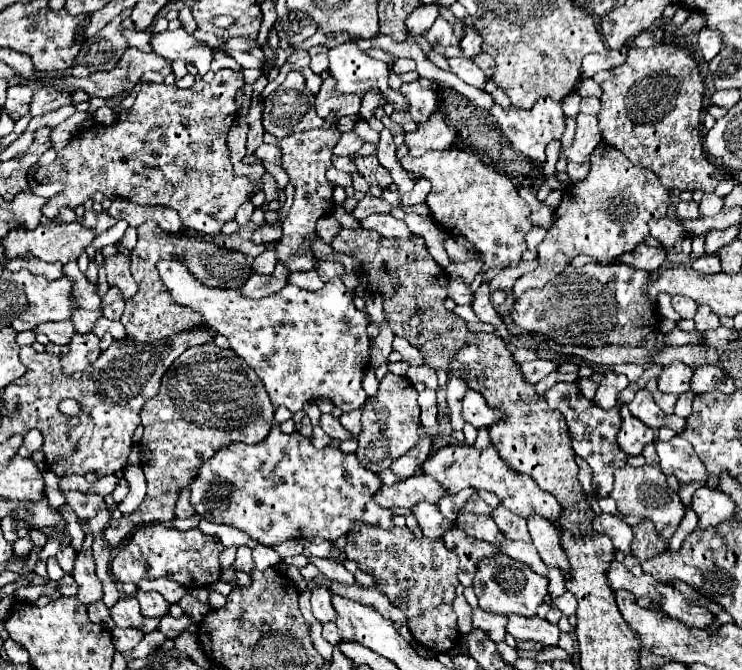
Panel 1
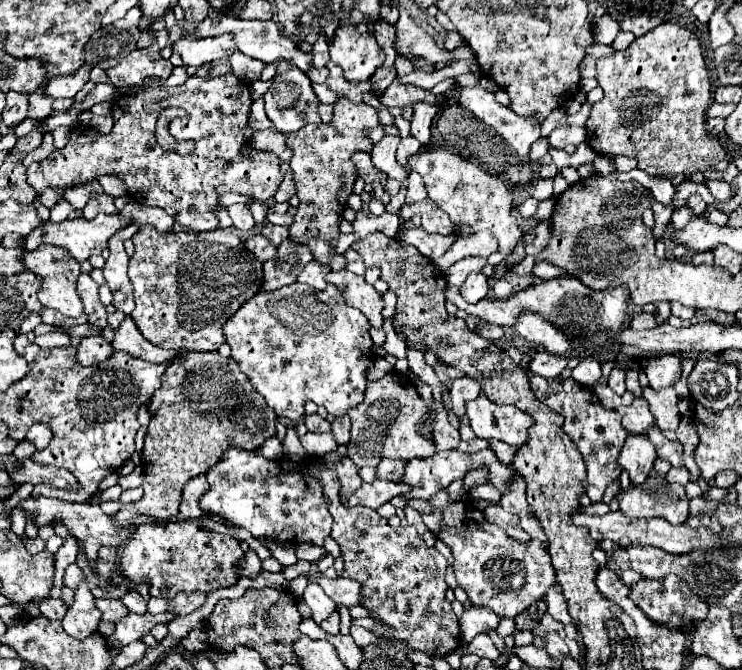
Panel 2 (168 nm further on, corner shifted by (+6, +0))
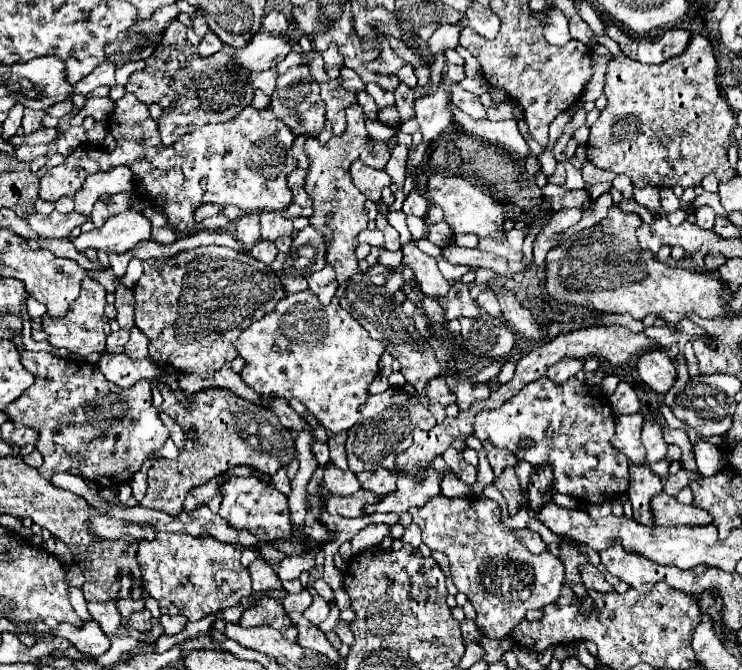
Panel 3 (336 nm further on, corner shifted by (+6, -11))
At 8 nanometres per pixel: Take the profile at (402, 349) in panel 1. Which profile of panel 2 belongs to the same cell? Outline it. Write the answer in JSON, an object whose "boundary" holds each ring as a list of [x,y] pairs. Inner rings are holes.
{"boundary":[[[408,349],[408,367],[410,371],[422,381],[422,383],[428,383],[434,391],[434,397],[440,399],[440,393],[442,393],[442,385],[440,385],[440,379],[438,375],[434,373],[434,369],[424,361],[424,353],[422,351],[416,351],[416,349]]]}

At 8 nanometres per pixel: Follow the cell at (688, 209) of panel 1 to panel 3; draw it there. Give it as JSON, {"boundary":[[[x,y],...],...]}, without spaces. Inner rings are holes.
{"boundary":[[[702,206],[696,210],[696,224],[700,228],[712,230],[714,228],[714,220],[716,220],[716,212],[710,206]]]}

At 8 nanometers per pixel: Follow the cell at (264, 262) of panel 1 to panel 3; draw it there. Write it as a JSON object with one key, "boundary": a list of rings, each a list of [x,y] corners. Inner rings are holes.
{"boundary":[[[262,240],[262,242],[258,242],[258,244],[252,248],[252,256],[254,256],[256,260],[262,260],[264,264],[272,264],[274,258],[276,258],[276,254],[278,254],[278,250],[276,250],[274,242],[270,242],[270,240]]]}

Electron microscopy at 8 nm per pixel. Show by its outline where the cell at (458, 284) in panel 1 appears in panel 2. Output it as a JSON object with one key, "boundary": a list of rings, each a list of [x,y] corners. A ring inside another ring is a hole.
{"boundary":[[[470,273],[464,285],[460,287],[460,295],[468,303],[478,303],[488,295],[488,277],[484,273]]]}

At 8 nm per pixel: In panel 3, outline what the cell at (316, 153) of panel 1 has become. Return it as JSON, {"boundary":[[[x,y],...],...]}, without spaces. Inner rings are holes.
{"boundary":[[[358,104],[346,110],[346,118],[348,118],[348,128],[344,136],[334,136],[326,146],[322,146],[316,138],[308,138],[306,142],[306,154],[310,156],[306,192],[314,200],[314,216],[310,218],[310,224],[326,236],[326,244],[328,244],[326,260],[336,270],[336,280],[340,284],[358,272],[358,258],[356,258],[358,232],[366,230],[368,226],[368,214],[364,208],[366,196],[352,184],[350,164],[354,160],[362,160],[366,166],[384,168],[390,156],[386,142],[368,136],[364,128],[364,112]],[[370,148],[374,148],[374,154],[370,152]]]}

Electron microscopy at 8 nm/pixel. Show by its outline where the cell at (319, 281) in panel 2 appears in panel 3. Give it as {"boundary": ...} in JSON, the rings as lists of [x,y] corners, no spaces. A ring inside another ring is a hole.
{"boundary":[[[324,266],[320,272],[314,272],[314,276],[310,276],[308,284],[310,284],[310,290],[320,298],[320,302],[322,302],[324,306],[330,304],[330,300],[332,300],[334,294],[336,294],[336,288],[338,288],[334,268]]]}

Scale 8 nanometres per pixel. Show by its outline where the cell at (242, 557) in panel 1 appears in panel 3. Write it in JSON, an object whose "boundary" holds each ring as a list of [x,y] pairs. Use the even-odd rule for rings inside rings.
{"boundary":[[[256,558],[252,564],[250,564],[250,578],[252,578],[252,588],[256,592],[264,592],[264,590],[282,590],[282,582],[278,578],[278,574],[274,572],[274,568],[262,560],[262,558]]]}

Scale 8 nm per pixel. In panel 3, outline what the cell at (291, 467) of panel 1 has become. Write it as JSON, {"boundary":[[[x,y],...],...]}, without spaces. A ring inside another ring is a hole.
{"boundary":[[[254,476],[230,478],[224,484],[224,500],[220,506],[220,516],[234,528],[246,528],[248,532],[254,532],[262,542],[290,540],[296,534],[296,530],[288,520],[288,498],[274,486],[268,486]]]}

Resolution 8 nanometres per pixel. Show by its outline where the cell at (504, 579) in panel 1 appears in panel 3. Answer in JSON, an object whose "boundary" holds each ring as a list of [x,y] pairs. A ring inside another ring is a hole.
{"boundary":[[[434,496],[423,507],[410,508],[412,520],[422,530],[430,550],[440,550],[450,560],[452,580],[476,608],[476,626],[488,638],[508,636],[532,608],[544,608],[558,600],[564,582],[564,566],[558,556],[532,554],[500,520],[500,506],[488,498]]]}

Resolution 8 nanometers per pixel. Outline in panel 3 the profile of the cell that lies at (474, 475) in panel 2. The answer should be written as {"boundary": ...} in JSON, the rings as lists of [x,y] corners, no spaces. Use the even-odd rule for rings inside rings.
{"boundary":[[[500,448],[488,450],[486,458],[488,458],[488,462],[490,462],[496,476],[500,476],[506,466],[516,466],[518,464],[518,458],[510,450],[500,450]]]}

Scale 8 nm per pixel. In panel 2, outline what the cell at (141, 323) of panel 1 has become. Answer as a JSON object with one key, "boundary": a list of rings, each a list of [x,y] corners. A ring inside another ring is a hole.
{"boundary":[[[142,225],[138,229],[138,233],[132,237],[132,241],[134,241],[134,255],[130,257],[128,277],[130,277],[132,285],[134,285],[134,301],[136,301],[136,307],[130,313],[130,317],[138,325],[140,333],[152,345],[162,347],[162,349],[174,349],[174,351],[216,351],[226,341],[222,337],[222,321],[226,321],[226,317],[230,313],[234,313],[234,309],[238,309],[238,305],[242,305],[242,301],[254,297],[254,293],[258,293],[258,285],[262,283],[262,263],[260,261],[254,261],[252,253],[242,245],[242,241],[230,229],[214,229],[214,231],[204,231],[204,233],[190,233],[190,231],[158,233],[152,225]]]}

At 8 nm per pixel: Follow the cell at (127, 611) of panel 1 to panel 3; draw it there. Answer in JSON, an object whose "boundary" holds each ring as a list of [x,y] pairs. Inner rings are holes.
{"boundary":[[[108,600],[108,602],[88,602],[88,612],[92,614],[92,618],[100,624],[100,628],[108,636],[114,636],[114,634],[120,632],[120,628],[122,628],[120,612],[116,610],[116,604],[112,600]]]}

